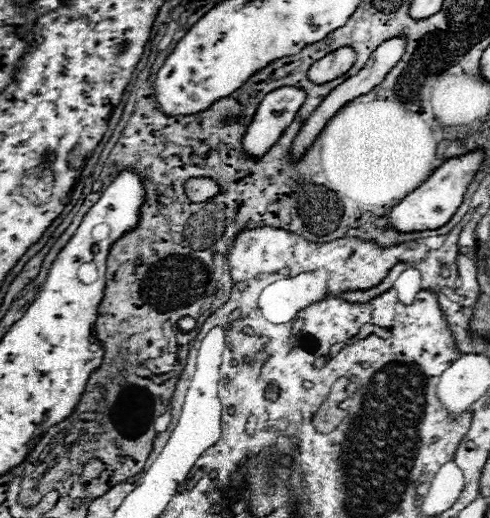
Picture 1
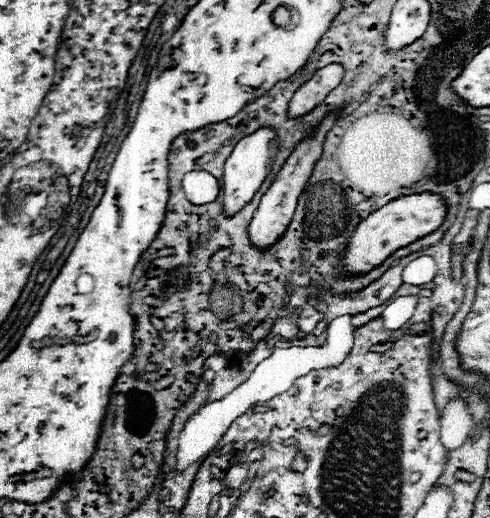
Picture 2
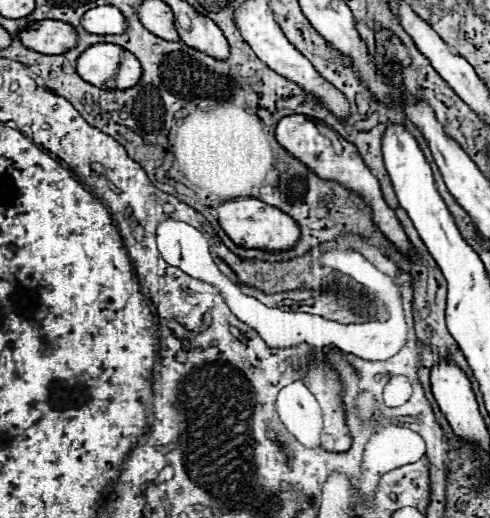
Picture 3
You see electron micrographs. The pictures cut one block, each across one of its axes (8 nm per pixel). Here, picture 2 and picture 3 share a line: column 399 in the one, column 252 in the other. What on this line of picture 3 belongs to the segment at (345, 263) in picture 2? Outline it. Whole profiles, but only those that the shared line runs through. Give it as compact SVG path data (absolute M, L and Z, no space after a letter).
M236 198L220 204L216 208L218 222L224 228L224 232L230 236L230 240L242 248L254 248L254 250L266 250L266 252L284 252L298 244L300 240L300 228L296 220L292 220L288 214L280 212L278 208L264 204L256 198Z

